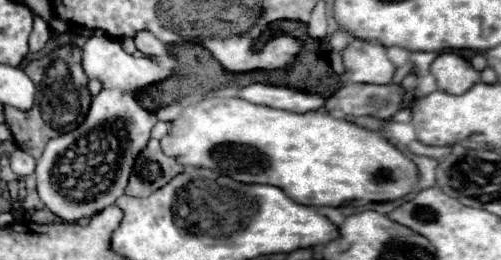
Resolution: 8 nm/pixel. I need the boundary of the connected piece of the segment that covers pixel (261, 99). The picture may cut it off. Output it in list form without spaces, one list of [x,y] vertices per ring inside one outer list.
[[[261,82],[239,88],[235,92],[235,96],[243,98],[251,104],[283,108],[283,110],[291,110],[291,112],[319,110],[325,102],[319,94],[307,94],[307,92],[299,92],[295,88],[285,88],[285,86],[275,86],[275,84],[261,84]]]

